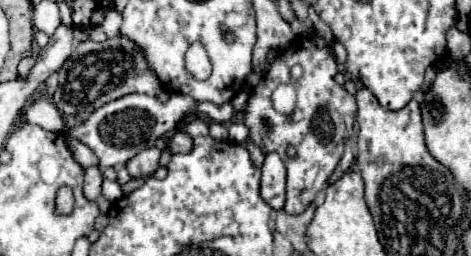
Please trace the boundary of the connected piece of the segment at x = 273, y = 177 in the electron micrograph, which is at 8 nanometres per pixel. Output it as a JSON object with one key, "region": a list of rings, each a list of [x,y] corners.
{"region":[[[267,153],[261,169],[261,197],[271,209],[279,211],[285,205],[285,165],[277,153]]]}

